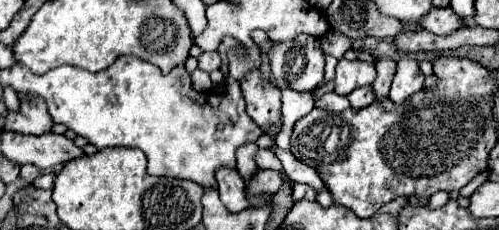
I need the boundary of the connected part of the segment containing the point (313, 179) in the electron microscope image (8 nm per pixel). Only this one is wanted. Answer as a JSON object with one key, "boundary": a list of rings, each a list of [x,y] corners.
{"boundary":[[[272,144],[270,150],[272,150],[272,152],[276,154],[276,158],[282,162],[282,168],[284,168],[286,176],[288,176],[292,182],[306,182],[306,184],[310,184],[310,186],[316,188],[316,190],[324,190],[324,188],[326,188],[326,186],[322,186],[322,180],[320,180],[318,172],[314,172],[314,168],[306,166],[304,162],[300,162],[292,152],[278,148],[278,144]]]}

